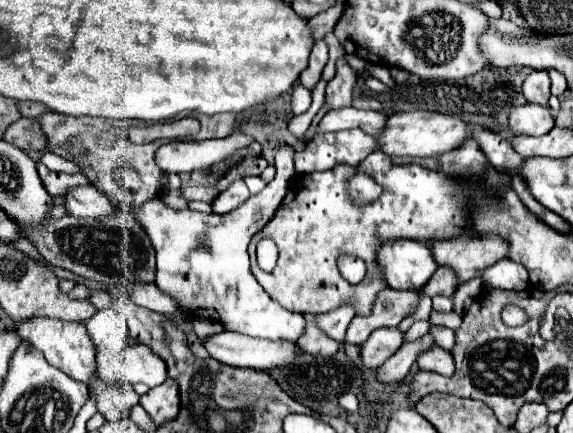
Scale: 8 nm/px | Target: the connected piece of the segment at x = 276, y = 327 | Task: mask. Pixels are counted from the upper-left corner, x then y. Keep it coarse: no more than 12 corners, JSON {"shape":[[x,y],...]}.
{"shape":[[277,174],[233,212],[147,202],[155,284],[183,316],[297,342],[303,314],[251,274],[251,236],[295,174]]}

